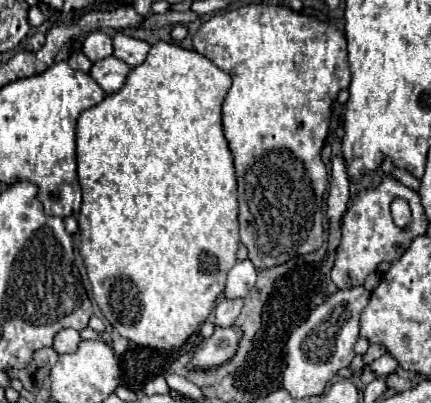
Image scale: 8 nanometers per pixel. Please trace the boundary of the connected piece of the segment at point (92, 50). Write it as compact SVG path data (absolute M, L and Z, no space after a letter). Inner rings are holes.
M90 32L84 40L82 52L88 56L90 62L98 62L106 56L112 56L112 38L104 32Z

